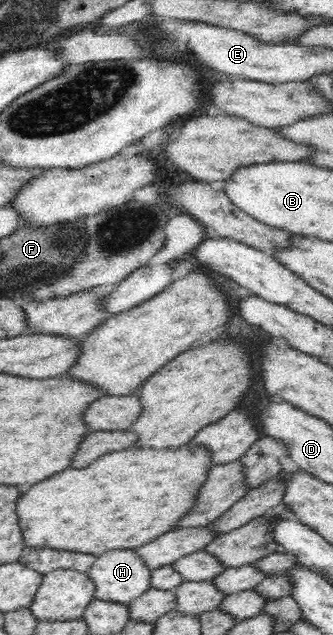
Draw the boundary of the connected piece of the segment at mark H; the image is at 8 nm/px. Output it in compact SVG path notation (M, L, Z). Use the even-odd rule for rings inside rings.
M116 549L98 556L97 561L86 573L95 582L96 589L93 599L127 604L149 589L151 571L152 569L145 564L145 561L141 560L141 556L135 550Z

